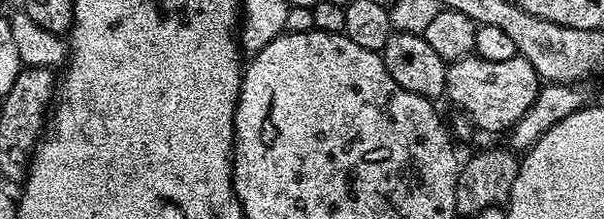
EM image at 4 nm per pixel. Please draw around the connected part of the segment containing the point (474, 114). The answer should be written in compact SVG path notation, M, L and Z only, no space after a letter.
M478 55L453 60L448 64L447 99L457 104L459 111L484 132L507 133L534 106L542 81L539 74L522 55L506 58L506 62L490 62Z

